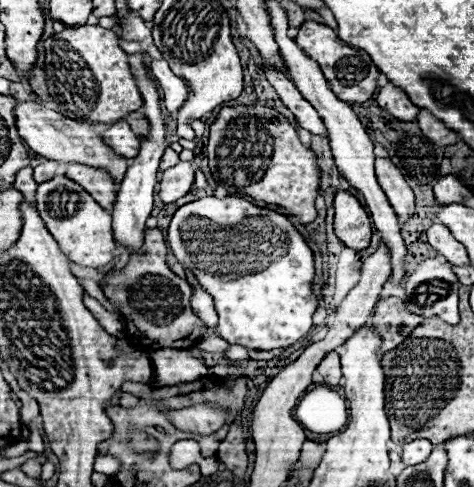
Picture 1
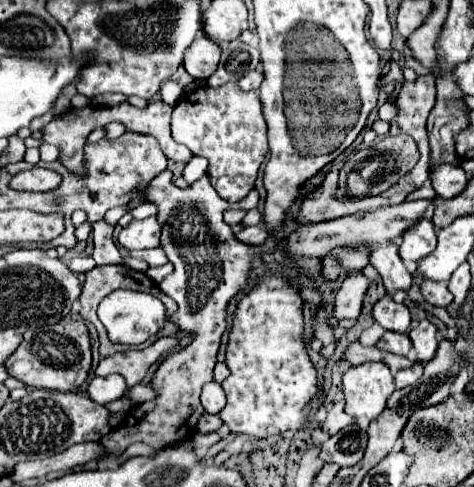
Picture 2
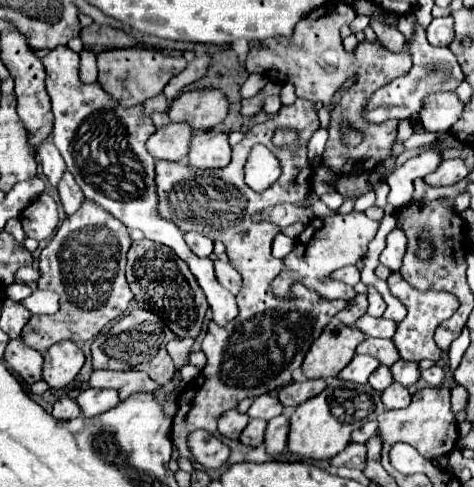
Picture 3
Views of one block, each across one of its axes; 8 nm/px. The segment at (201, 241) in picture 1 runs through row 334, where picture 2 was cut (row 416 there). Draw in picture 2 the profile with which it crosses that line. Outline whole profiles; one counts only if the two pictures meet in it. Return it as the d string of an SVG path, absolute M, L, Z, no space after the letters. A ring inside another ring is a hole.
M272 272L264 274L260 284L238 304L228 340L226 364L230 368L230 376L222 382L228 396L228 404L220 410L218 416L228 424L230 432L268 438L282 434L286 430L296 432L302 426L306 426L308 418L302 414L302 408L316 396L318 380L316 380L316 370L306 354L302 330L304 330L302 298L298 288L288 286L280 274Z

